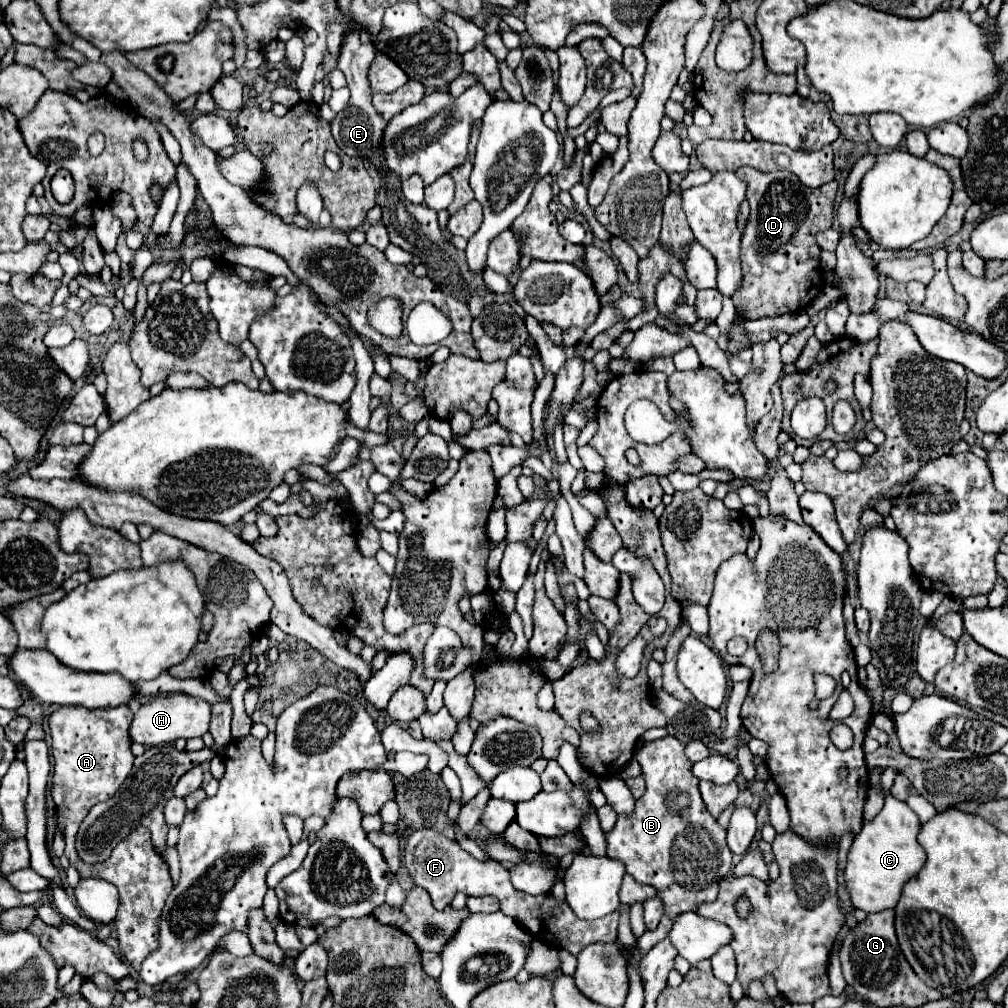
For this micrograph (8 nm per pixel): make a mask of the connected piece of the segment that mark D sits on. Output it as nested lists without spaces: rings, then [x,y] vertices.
[[[742,166],[736,174],[748,182],[750,216],[742,232],[742,284],[732,296],[734,304],[746,308],[748,320],[806,310],[824,288],[818,272],[820,246],[816,244],[816,234],[834,222],[838,184],[828,182],[812,190],[792,172],[774,170],[764,174],[752,166]]]

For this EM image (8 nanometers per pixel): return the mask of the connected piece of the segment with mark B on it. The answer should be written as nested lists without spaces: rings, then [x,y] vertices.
[[[674,736],[646,742],[642,748],[636,750],[636,760],[642,766],[642,774],[646,778],[646,792],[642,798],[636,800],[634,812],[630,816],[618,816],[614,828],[606,834],[606,856],[622,860],[626,864],[626,872],[634,876],[634,880],[654,886],[658,898],[664,904],[664,916],[658,928],[654,932],[646,930],[638,938],[638,956],[642,956],[642,952],[648,952],[654,944],[658,944],[658,940],[664,940],[668,936],[674,916],[694,912],[698,904],[716,900],[718,884],[728,876],[732,868],[732,852],[726,846],[726,830],[716,822],[714,816],[710,816],[710,812],[706,812],[706,806],[702,804],[698,778],[694,778],[690,772],[692,762],[684,756],[682,742],[678,742]]]

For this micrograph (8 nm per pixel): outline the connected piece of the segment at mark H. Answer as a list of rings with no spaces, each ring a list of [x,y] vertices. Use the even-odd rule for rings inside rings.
[[[160,694],[154,698],[148,698],[140,710],[134,714],[132,726],[130,726],[130,738],[132,742],[146,744],[146,746],[160,746],[166,742],[174,742],[178,738],[194,738],[204,736],[210,726],[212,706],[202,698],[192,698],[188,694]]]

